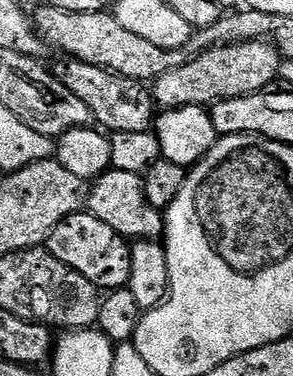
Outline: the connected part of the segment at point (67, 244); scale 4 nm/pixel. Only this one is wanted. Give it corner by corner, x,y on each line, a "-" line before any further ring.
79,212
63,219
50,232
46,248
58,260
62,260
62,264
74,268
74,272
82,272
82,276
99,286
101,291
118,290
128,285
132,251
129,239
114,232
110,224
102,224
102,220
92,214

